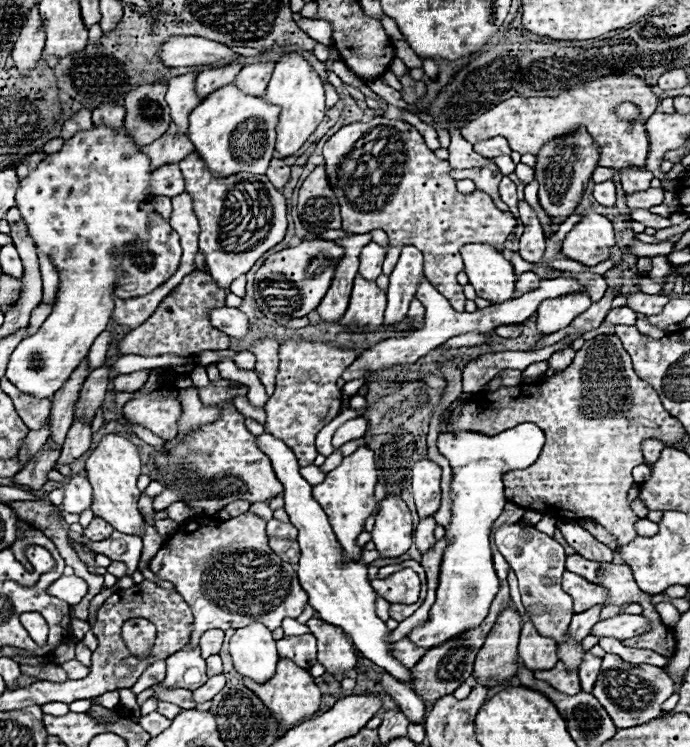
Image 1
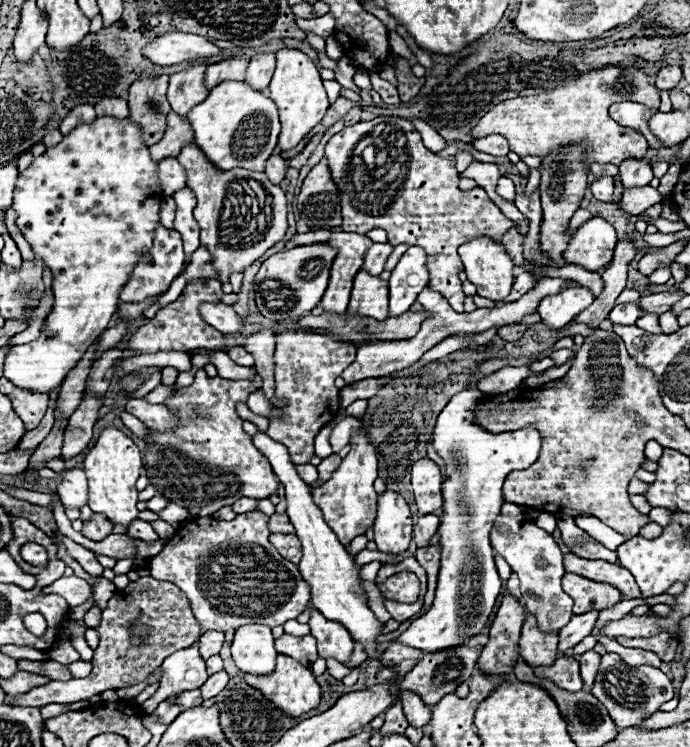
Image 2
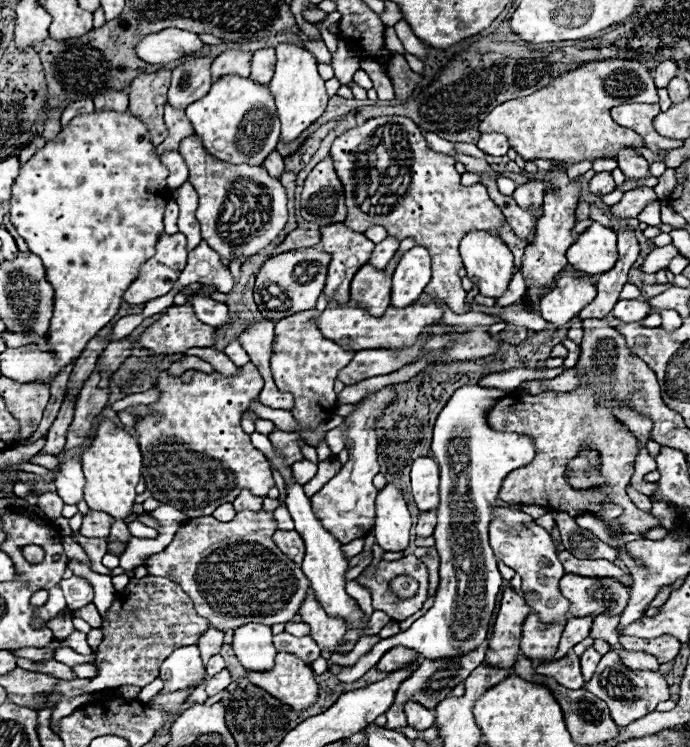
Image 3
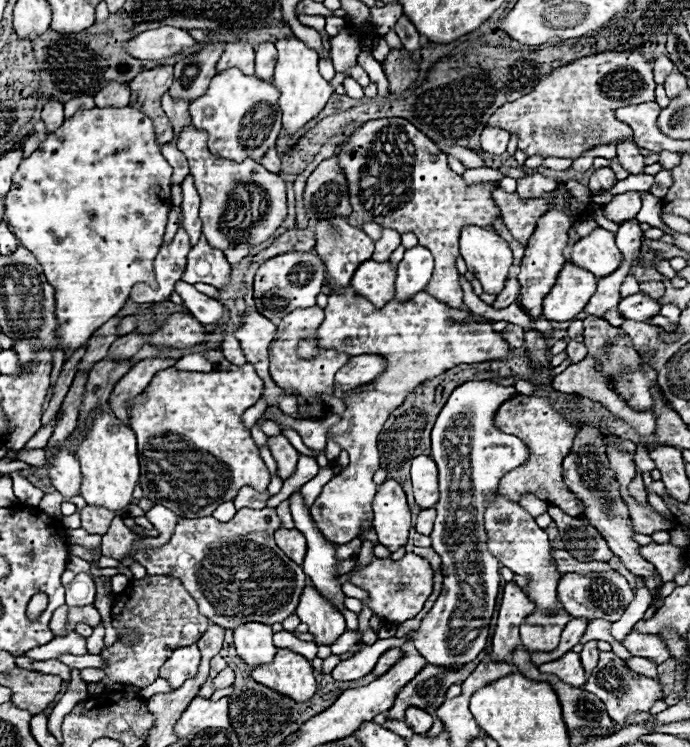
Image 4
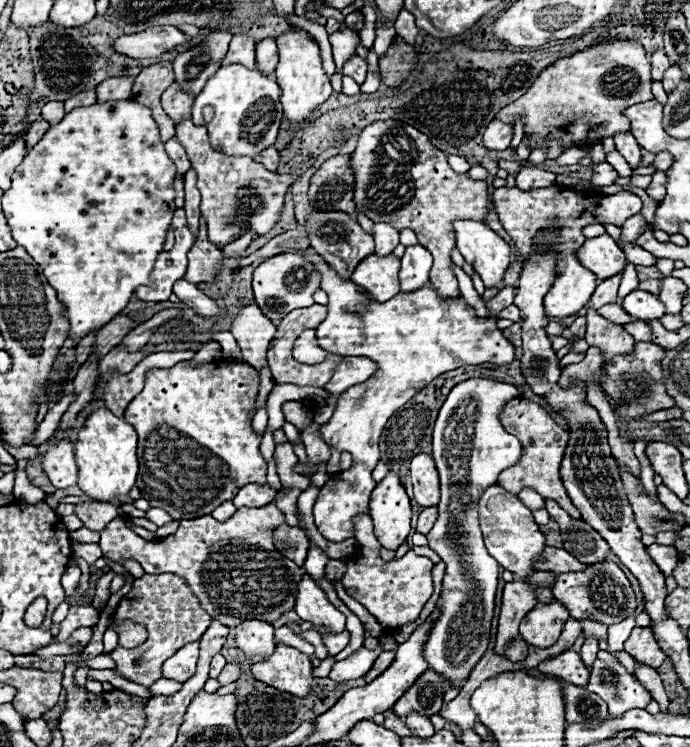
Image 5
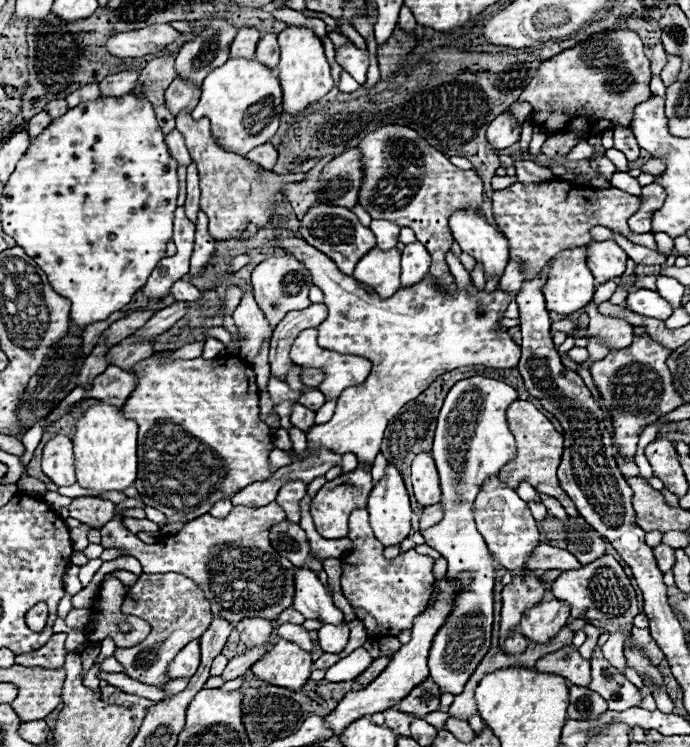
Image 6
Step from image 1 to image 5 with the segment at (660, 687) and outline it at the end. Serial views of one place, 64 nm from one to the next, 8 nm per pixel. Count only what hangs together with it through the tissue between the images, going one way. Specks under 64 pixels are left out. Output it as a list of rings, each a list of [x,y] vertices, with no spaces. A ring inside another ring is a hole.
[[[604,650],[598,652],[590,668],[590,682],[586,688],[604,698],[612,716],[622,716],[632,708],[646,708],[650,702],[650,692],[628,676],[624,666]]]

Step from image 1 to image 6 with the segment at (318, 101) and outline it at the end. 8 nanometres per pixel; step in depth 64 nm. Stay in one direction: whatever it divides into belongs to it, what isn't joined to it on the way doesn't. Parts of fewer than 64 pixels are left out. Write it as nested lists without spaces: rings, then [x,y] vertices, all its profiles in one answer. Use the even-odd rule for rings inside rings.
[[[288,26],[278,34],[278,42],[280,42],[278,74],[280,74],[280,86],[284,92],[284,110],[294,114],[304,110],[312,102],[320,100],[324,94],[328,94],[334,82],[330,74],[330,64],[326,62],[326,56],[324,56],[324,46],[312,28]]]

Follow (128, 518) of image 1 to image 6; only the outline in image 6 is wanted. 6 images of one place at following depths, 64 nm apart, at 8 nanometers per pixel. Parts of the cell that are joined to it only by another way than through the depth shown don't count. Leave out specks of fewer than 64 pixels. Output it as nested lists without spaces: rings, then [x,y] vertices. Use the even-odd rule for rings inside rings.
[[[108,402],[90,406],[82,418],[76,420],[76,434],[72,438],[78,484],[98,492],[128,488],[136,478],[136,436],[138,424],[124,418],[116,406]]]

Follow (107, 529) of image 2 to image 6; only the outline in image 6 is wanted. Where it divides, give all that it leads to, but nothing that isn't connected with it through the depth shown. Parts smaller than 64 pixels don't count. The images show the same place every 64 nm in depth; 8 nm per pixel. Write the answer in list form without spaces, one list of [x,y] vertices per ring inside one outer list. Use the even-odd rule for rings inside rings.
[[[80,496],[74,498],[68,506],[70,518],[76,518],[78,522],[90,524],[92,528],[100,528],[106,522],[114,518],[114,504],[110,500],[94,498],[94,496]]]

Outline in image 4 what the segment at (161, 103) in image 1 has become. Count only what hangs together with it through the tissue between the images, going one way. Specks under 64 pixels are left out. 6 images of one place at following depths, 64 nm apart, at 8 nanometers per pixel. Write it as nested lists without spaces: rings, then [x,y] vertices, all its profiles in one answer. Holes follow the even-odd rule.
[[[156,66],[152,70],[140,72],[130,82],[130,90],[132,90],[130,104],[144,110],[144,114],[148,114],[148,118],[152,118],[154,130],[156,130],[156,142],[160,142],[160,144],[166,144],[174,138],[172,126],[160,108],[160,98],[164,92],[170,90],[172,78],[174,78],[172,66]]]

